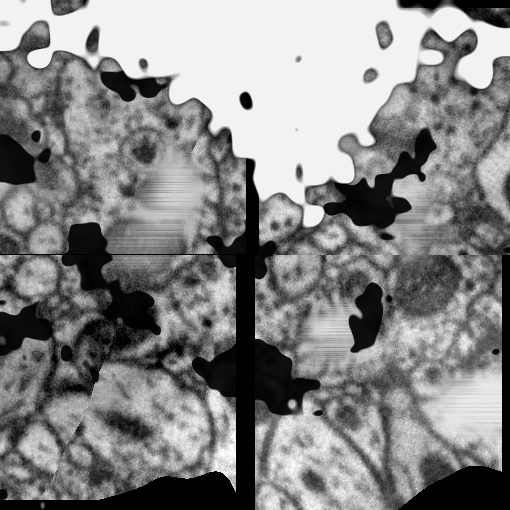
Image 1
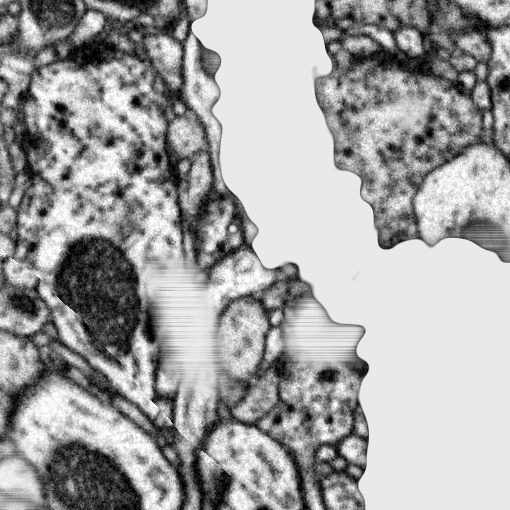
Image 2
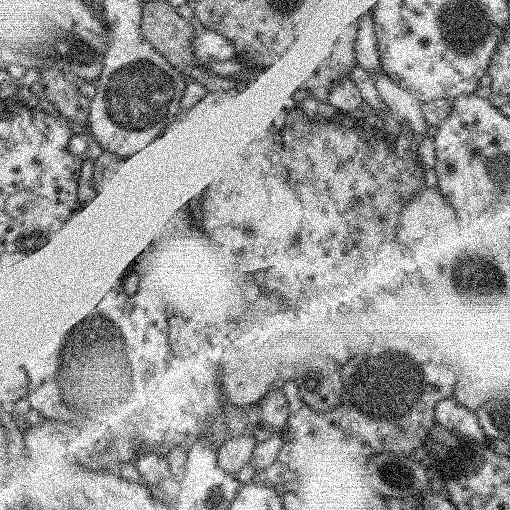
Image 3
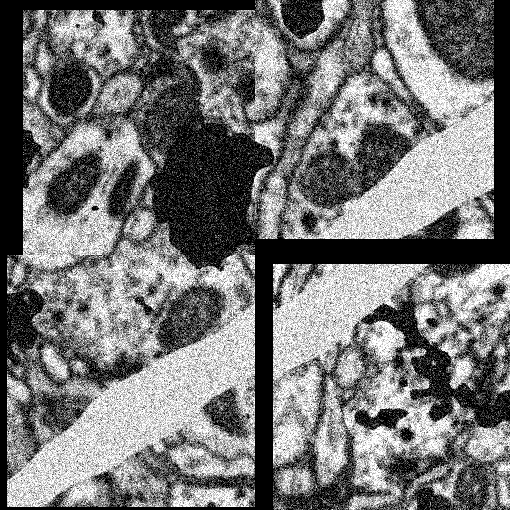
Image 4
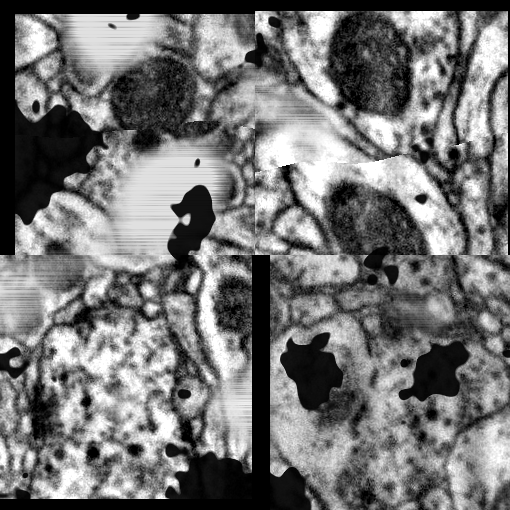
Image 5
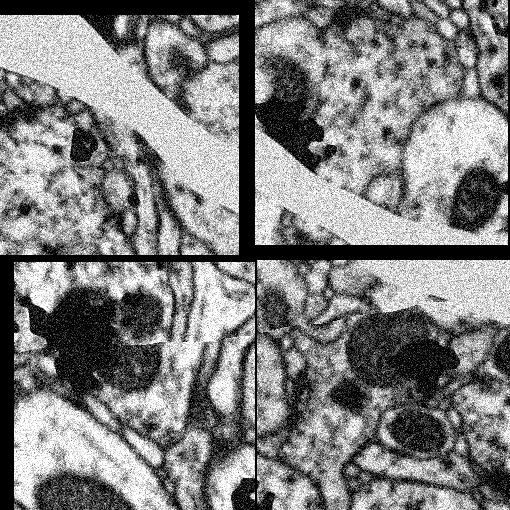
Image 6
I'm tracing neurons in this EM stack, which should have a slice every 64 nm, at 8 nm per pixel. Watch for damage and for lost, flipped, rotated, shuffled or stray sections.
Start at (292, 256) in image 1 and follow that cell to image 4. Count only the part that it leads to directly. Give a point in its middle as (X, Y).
(258, 67)

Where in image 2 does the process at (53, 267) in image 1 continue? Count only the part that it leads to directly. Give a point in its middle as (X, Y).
(17, 311)

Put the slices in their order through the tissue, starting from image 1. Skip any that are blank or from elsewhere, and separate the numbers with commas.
1, 3, 2, 5, 6, 4

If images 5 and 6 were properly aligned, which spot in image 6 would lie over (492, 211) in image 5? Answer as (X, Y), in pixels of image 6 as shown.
(212, 492)

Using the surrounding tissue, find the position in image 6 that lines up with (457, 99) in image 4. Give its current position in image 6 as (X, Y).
(69, 438)

